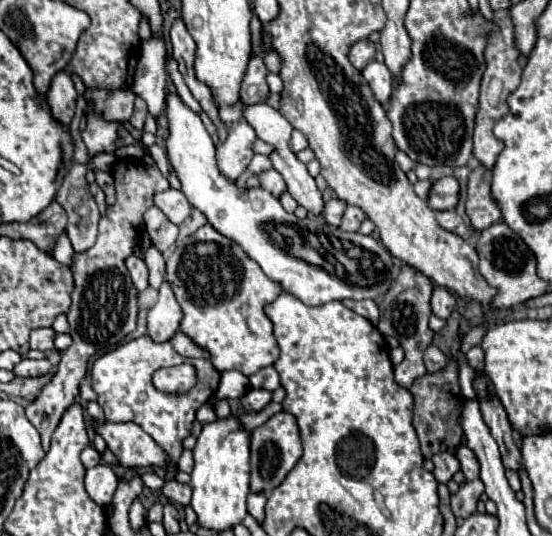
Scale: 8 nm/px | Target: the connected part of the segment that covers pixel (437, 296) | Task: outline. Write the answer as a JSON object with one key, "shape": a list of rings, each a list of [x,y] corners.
{"shape":[[[435,287],[433,297],[431,297],[431,309],[433,309],[433,313],[437,317],[447,319],[451,315],[451,311],[455,309],[455,305],[457,305],[457,301],[455,301],[455,297],[453,297],[453,293],[449,289]]]}

